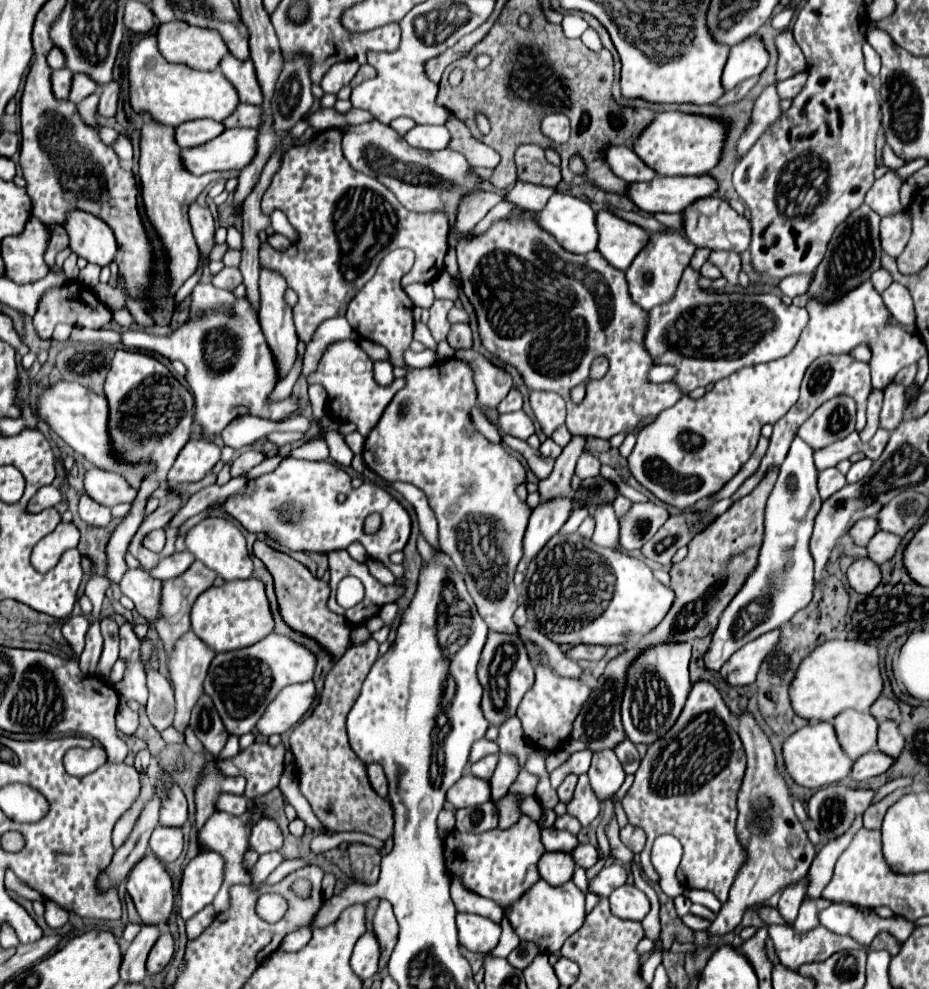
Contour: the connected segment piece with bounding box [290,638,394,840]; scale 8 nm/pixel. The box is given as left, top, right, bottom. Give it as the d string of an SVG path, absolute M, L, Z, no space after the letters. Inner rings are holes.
M370 638L366 644L362 646L350 646L346 650L346 654L338 660L338 664L332 666L332 670L326 676L324 682L324 690L320 696L320 704L312 710L312 714L308 718L304 718L290 734L290 750L296 756L296 776L298 776L298 786L300 792L304 794L304 798L310 802L314 814L318 816L318 820L332 832L364 832L370 834L374 838L380 840L388 840L394 834L394 816L392 816L392 808L390 802L386 798L380 798L368 784L368 776L366 776L366 764L362 764L362 760L352 752L350 744L348 744L348 736L346 736L346 716L350 712L350 708L354 706L362 682L366 678L366 674L370 672L372 664L378 658L378 642L374 638Z

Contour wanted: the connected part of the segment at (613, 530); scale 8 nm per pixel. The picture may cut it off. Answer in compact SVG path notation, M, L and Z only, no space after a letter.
M602 504L594 512L594 520L596 520L596 530L594 530L592 540L604 548L616 548L616 544L618 544L618 518L614 514L612 504Z

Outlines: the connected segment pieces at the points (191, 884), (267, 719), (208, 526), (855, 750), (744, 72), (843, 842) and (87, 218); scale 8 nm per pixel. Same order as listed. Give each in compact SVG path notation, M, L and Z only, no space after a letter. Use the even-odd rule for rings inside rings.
M216 852L198 854L184 870L180 886L180 916L192 918L204 906L212 904L222 886L224 860Z
M302 682L286 686L278 696L268 704L264 716L256 724L256 732L262 736L284 734L300 722L314 700L314 682Z
M206 518L198 526L194 526L186 536L188 550L196 556L196 560L204 562L210 570L216 570L224 580L244 580L252 576L252 560L246 548L245 537L238 526L228 518Z
M844 710L840 712L840 716L834 718L834 728L840 746L852 760L876 750L878 722L870 712Z
M750 36L750 40L732 46L722 74L724 92L732 90L746 78L758 76L766 68L766 64L768 64L768 52L756 36Z
M858 816L850 830L826 844L816 855L816 859L813 860L810 869L808 871L809 886L807 894L812 898L818 898L824 890L824 886L830 882L830 878L833 876L834 864L838 860L838 856L844 852L844 848L848 846L848 838L852 838L858 830L862 828L862 816Z
M70 210L64 224L70 236L70 248L92 264L108 266L116 256L116 240L112 228L104 220L90 216L88 212Z

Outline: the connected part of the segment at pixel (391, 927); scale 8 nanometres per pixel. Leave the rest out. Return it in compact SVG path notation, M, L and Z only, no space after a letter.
M380 900L378 910L374 914L374 920L372 920L372 926L374 926L374 932L376 932L378 942L380 942L380 948L382 948L380 968L384 968L388 964L390 954L392 954L392 950L396 946L396 940L398 940L398 922L394 918L392 904L390 902Z

